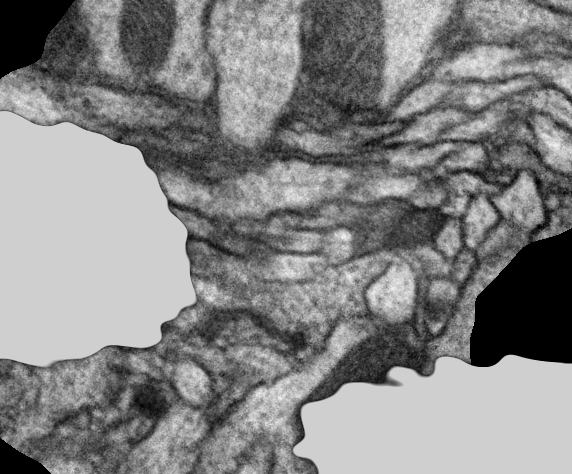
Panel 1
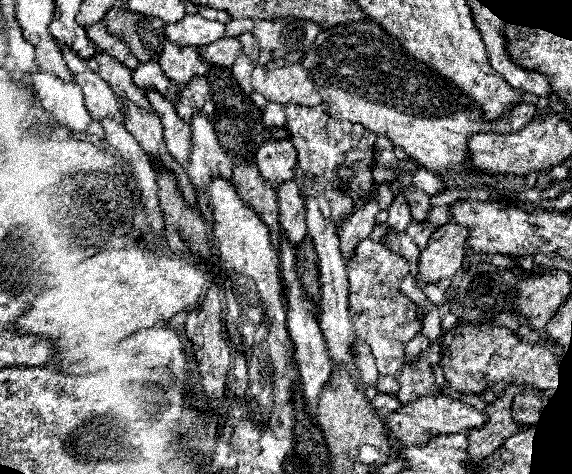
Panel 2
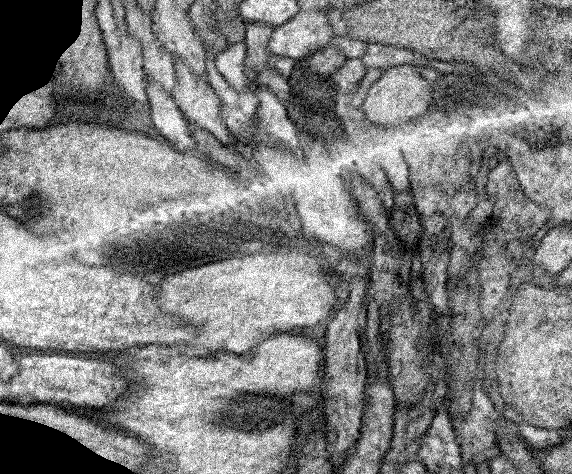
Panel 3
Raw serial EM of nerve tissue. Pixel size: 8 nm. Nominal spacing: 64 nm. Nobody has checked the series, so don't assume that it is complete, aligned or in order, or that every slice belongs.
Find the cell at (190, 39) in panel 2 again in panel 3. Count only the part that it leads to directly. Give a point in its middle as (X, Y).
(306, 32)

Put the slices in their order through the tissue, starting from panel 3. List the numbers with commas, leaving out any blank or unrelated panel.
3, 1, 2

